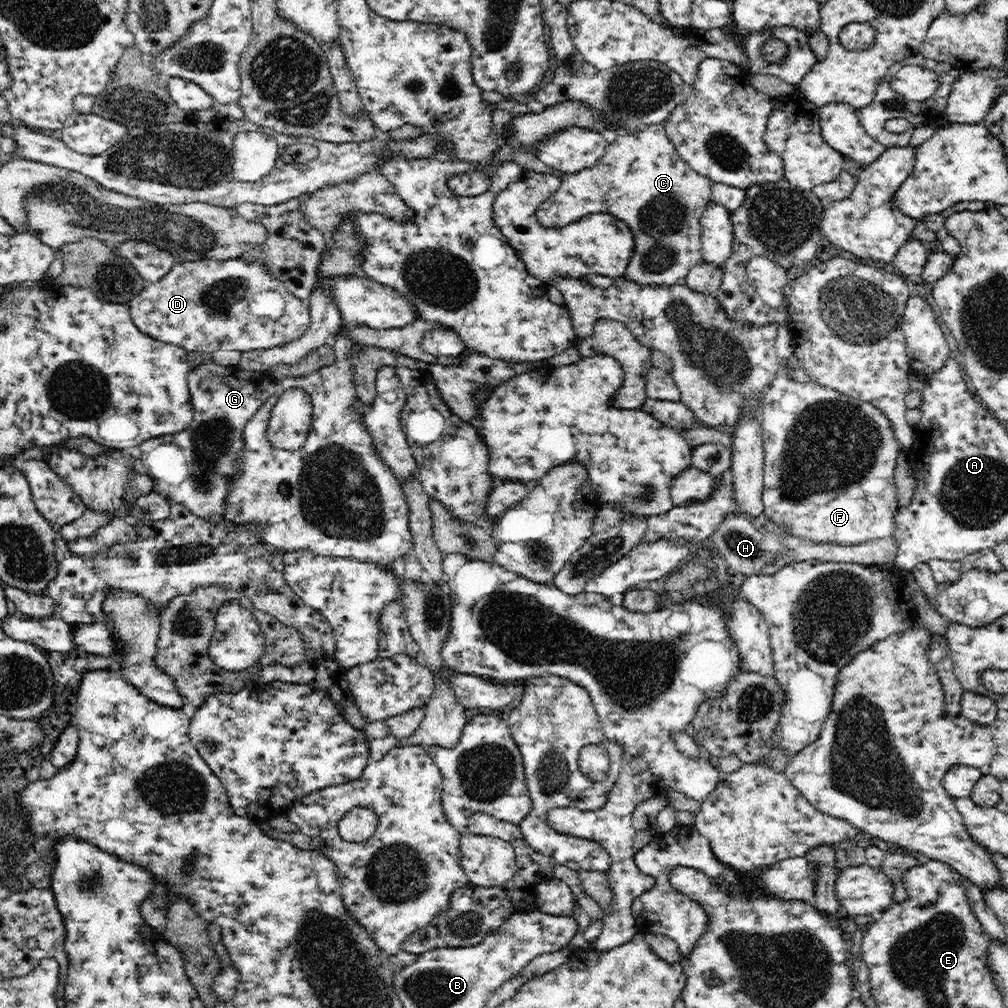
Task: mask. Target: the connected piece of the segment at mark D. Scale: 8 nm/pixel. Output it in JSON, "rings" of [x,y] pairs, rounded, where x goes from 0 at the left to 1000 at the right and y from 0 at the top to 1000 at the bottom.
{"rings":[[[241,256],[226,260],[201,258],[176,262],[161,278],[148,281],[127,303],[132,318],[139,328],[161,339],[180,343],[187,349],[246,349],[281,344],[302,333],[309,319],[305,299],[292,294],[282,281],[268,275],[258,262]]]}

